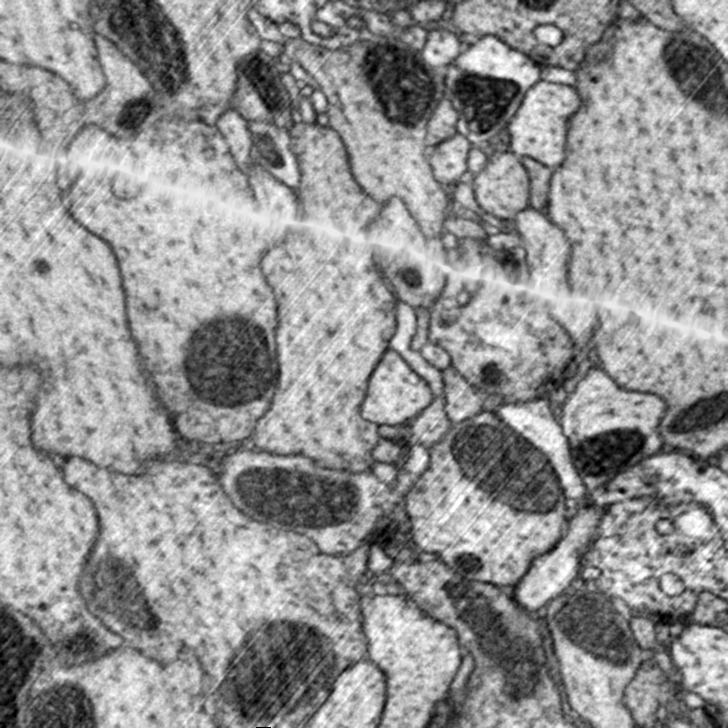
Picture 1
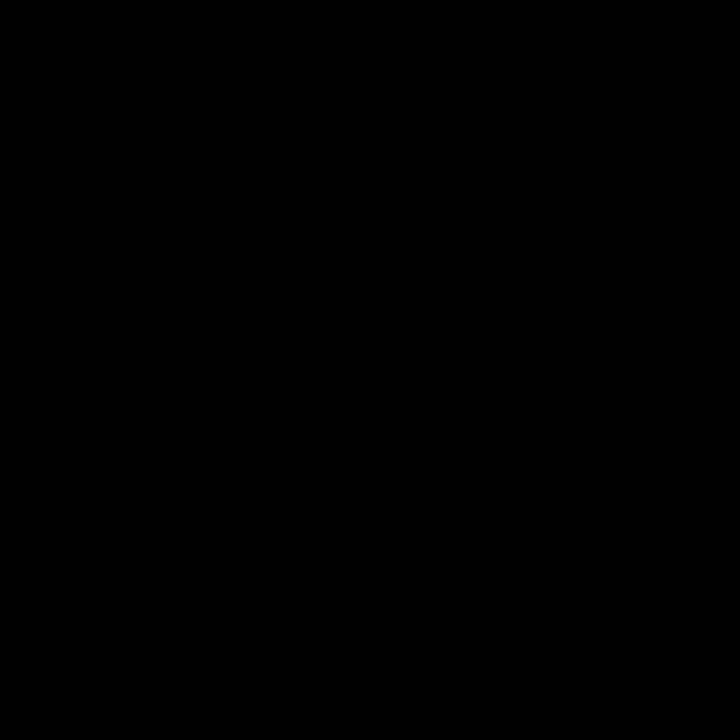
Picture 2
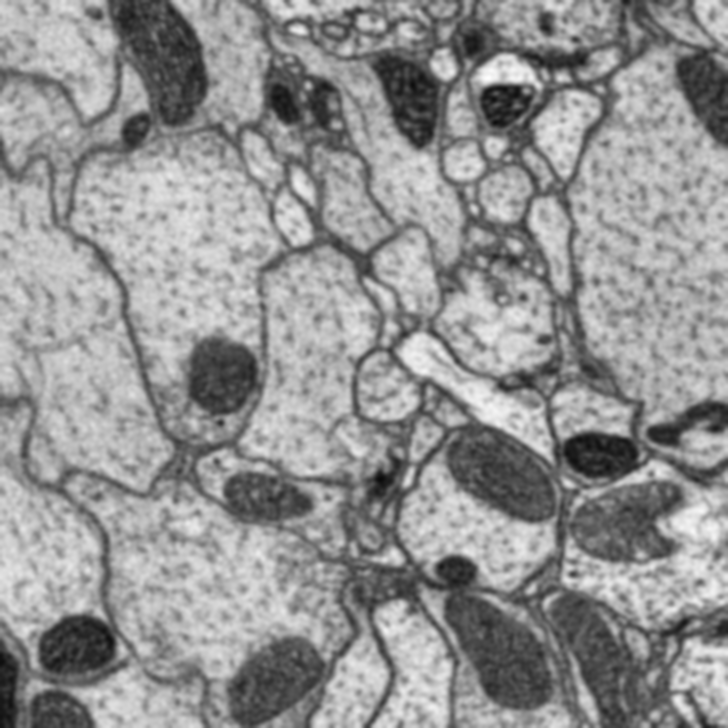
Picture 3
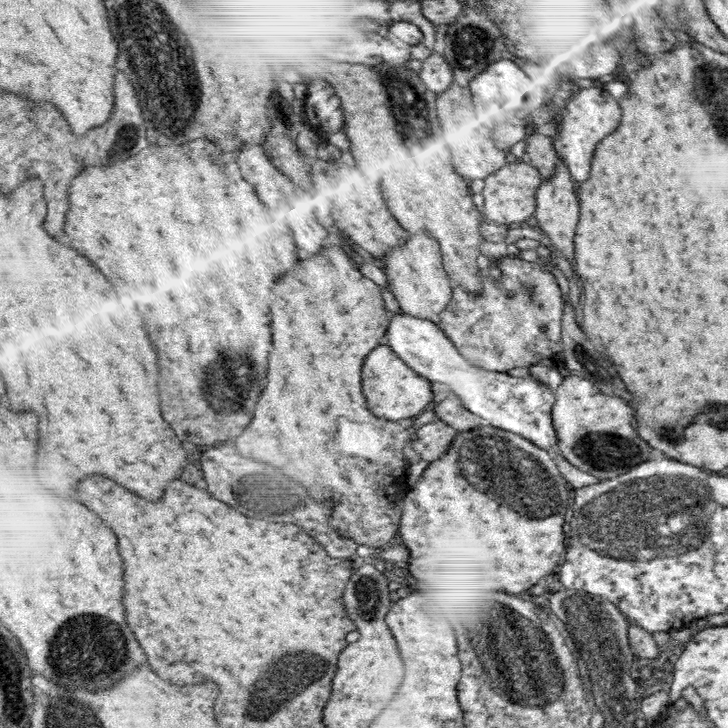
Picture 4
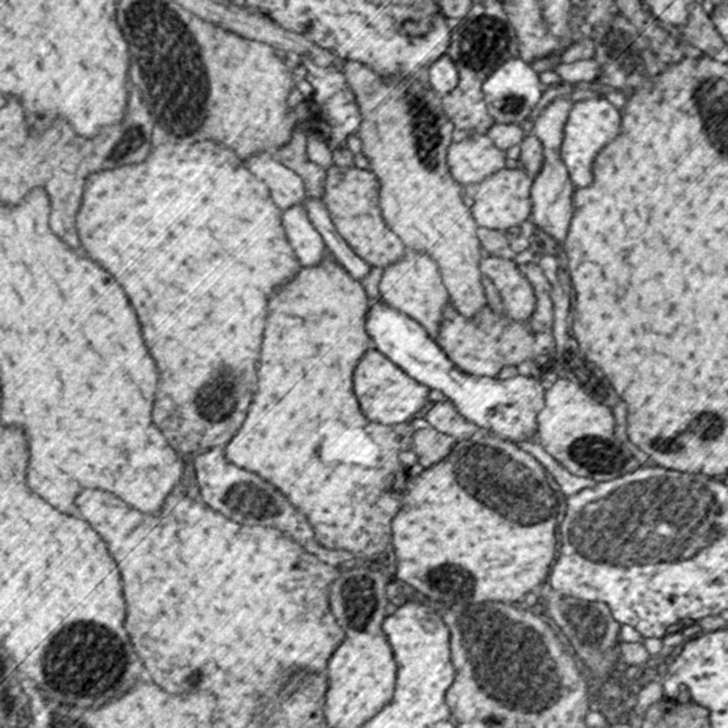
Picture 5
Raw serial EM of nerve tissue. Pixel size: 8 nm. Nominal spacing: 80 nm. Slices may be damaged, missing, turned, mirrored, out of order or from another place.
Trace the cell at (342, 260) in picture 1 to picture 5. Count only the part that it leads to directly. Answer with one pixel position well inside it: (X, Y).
(306, 434)

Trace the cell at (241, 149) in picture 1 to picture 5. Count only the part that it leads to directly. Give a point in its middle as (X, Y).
(289, 188)

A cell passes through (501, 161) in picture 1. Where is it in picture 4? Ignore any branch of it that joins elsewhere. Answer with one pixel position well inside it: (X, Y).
(511, 194)

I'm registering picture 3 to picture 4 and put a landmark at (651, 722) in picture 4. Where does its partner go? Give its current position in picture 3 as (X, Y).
(644, 726)

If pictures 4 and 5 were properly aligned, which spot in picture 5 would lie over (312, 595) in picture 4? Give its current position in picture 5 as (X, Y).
(305, 599)

